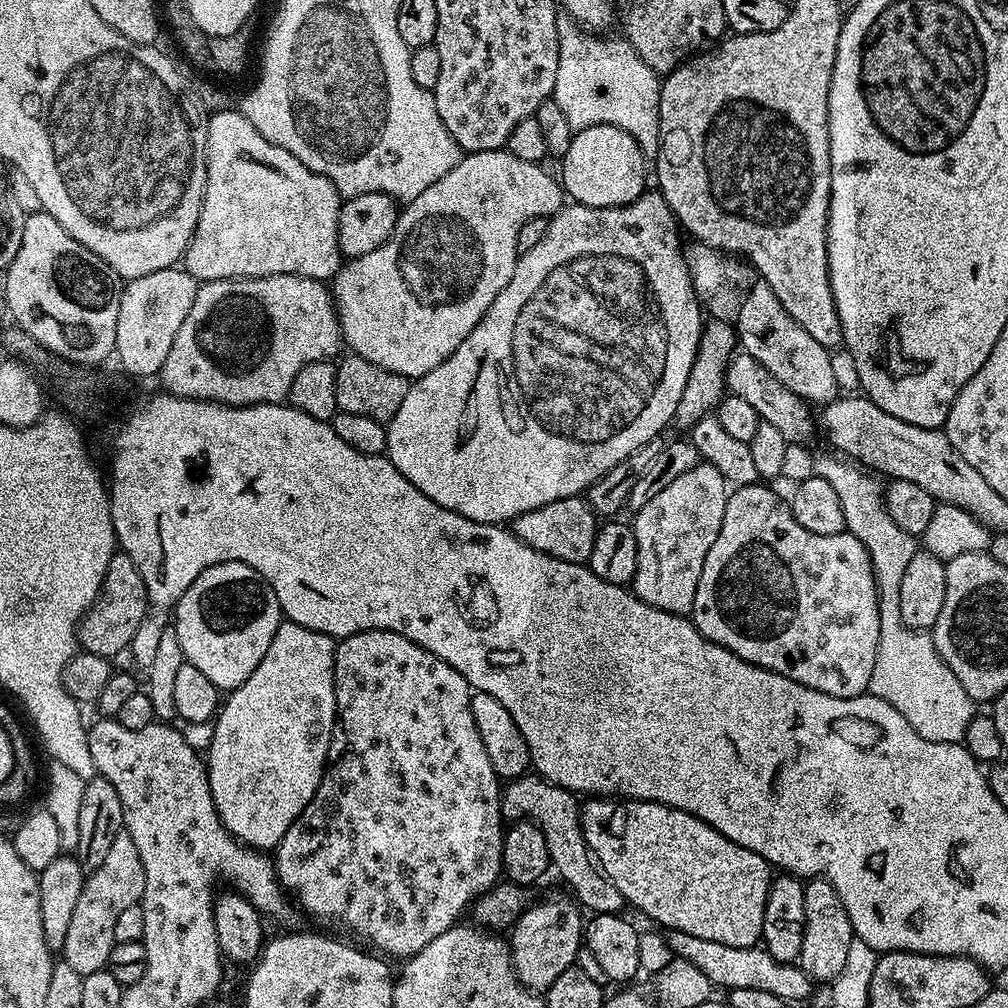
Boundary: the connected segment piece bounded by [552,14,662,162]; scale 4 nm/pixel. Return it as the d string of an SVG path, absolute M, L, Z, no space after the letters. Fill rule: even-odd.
M567 14L557 17L558 71L552 98L562 109L562 114L574 132L594 125L614 125L630 134L644 151L645 161L655 161L660 149L660 85L661 77L629 46L623 38L610 38L585 32Z

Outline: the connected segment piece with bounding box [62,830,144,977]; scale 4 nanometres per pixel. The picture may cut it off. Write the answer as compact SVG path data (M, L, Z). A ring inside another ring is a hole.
M126 830L117 832L110 850L102 864L87 873L82 894L78 894L78 904L70 917L70 927L66 929L66 942L62 949L62 960L81 976L105 971L108 967L110 950L117 944L114 926L118 917L131 904L139 904L144 898L144 867L134 846L134 838Z

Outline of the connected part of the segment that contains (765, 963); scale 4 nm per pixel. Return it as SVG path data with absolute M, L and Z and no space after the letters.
M677 932L667 933L667 941L673 957L677 960L694 962L702 974L717 989L731 990L766 990L766 994L774 994L780 1000L804 1000L811 994L814 982L796 964L778 962L762 946L743 948L742 946L722 946L722 942L710 942L710 938L694 938L694 934Z

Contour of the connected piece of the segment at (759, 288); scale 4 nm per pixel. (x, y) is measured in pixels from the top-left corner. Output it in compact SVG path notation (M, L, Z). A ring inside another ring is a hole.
M756 282L745 294L736 312L734 327L739 347L766 366L766 370L770 370L782 386L794 390L794 394L808 401L809 405L823 406L841 395L842 389L834 378L829 349L814 342L814 338L810 338L810 334L806 334L806 330L802 330L790 314L786 314L782 302L778 302L768 284Z

